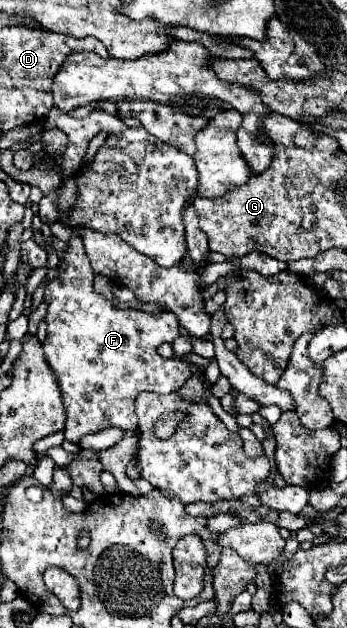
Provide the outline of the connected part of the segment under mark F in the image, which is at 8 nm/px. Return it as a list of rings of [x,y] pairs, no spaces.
[[[74,237],[68,245],[70,251],[62,257],[64,273],[58,279],[46,281],[44,285],[44,301],[48,303],[48,313],[46,313],[48,335],[42,347],[58,379],[62,399],[66,405],[64,435],[70,443],[78,445],[86,433],[96,433],[106,427],[134,429],[134,419],[136,419],[134,399],[140,391],[154,391],[154,393],[178,391],[192,373],[184,363],[176,359],[164,359],[156,353],[156,347],[160,343],[172,343],[180,335],[180,325],[176,315],[172,311],[152,315],[138,309],[114,307],[104,295],[94,291],[94,279],[92,279],[94,273],[90,261],[86,259],[82,243]]]

